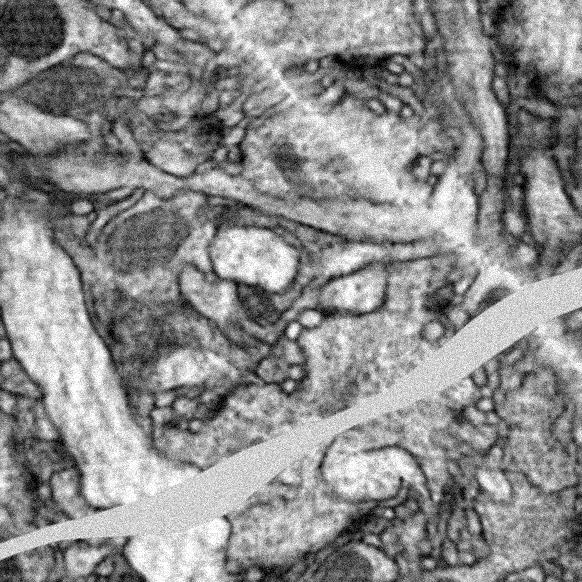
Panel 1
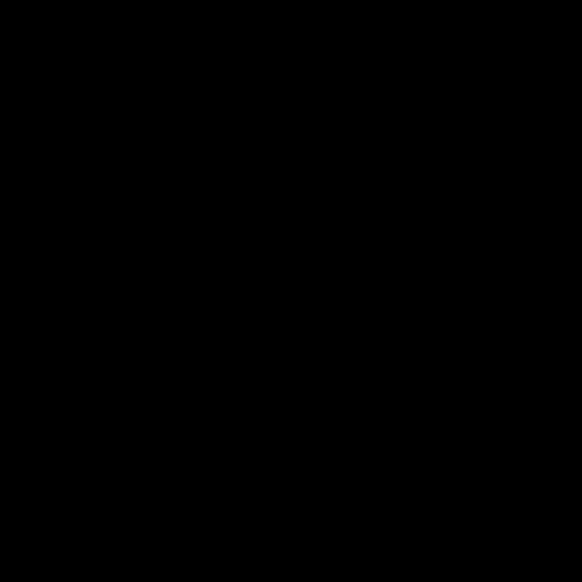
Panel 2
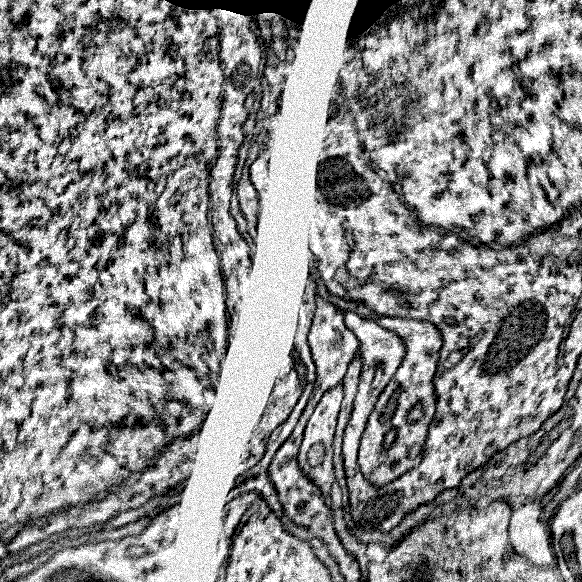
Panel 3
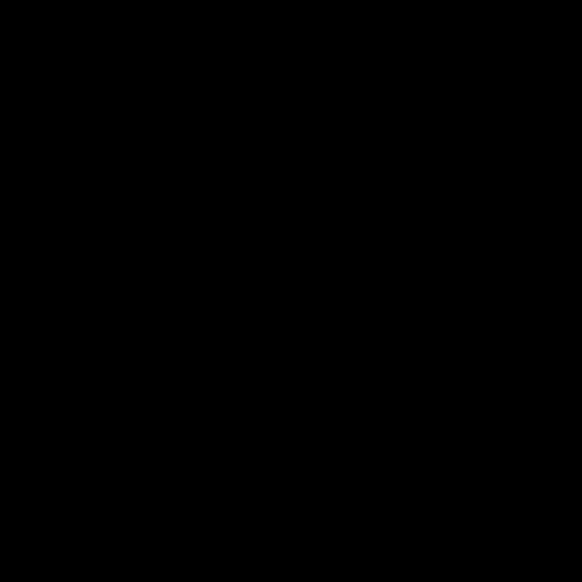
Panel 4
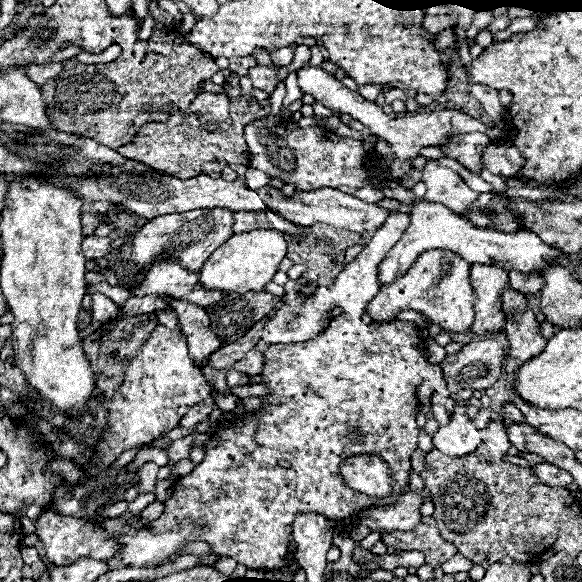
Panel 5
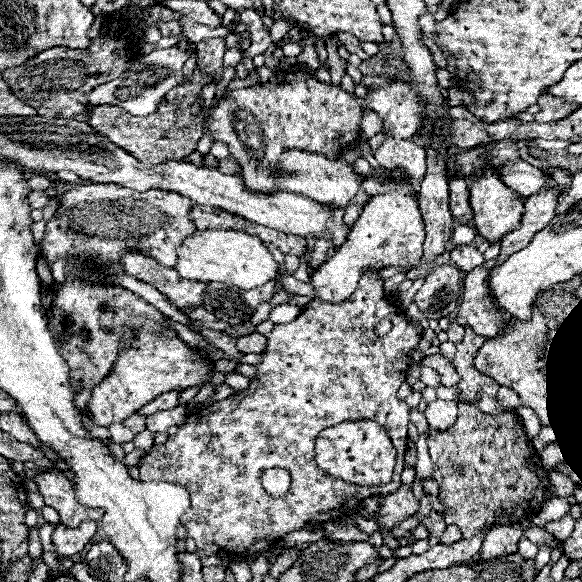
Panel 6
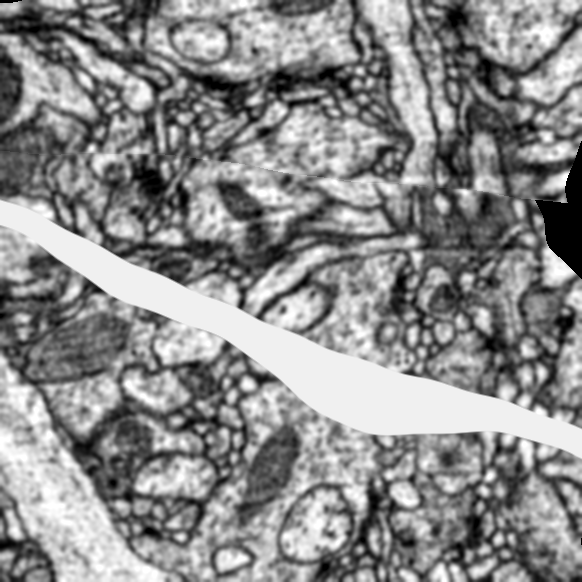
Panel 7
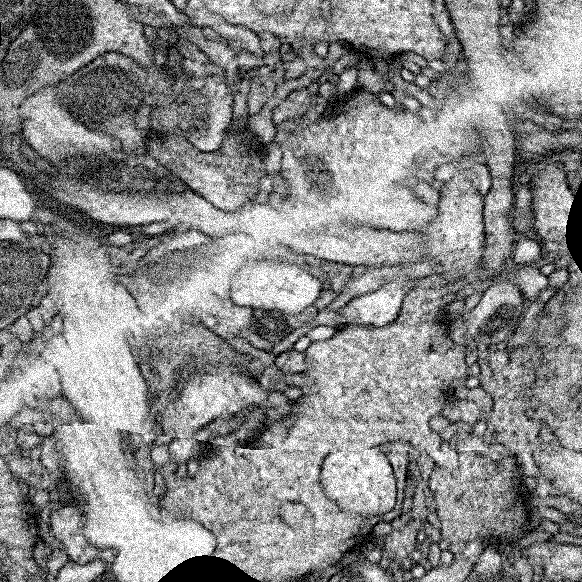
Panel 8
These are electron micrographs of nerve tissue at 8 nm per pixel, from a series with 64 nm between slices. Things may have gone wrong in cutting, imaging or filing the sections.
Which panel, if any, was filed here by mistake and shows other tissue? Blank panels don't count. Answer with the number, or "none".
3

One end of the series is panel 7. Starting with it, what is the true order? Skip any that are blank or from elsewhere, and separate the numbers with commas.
7, 1, 8, 6, 5

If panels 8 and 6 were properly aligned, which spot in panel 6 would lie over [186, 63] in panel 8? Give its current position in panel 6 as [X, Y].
[136, 42]

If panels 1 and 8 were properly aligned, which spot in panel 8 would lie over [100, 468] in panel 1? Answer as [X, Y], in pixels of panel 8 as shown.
[101, 510]

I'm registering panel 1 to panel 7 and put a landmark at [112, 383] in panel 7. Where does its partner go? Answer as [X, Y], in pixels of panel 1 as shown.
[171, 283]

